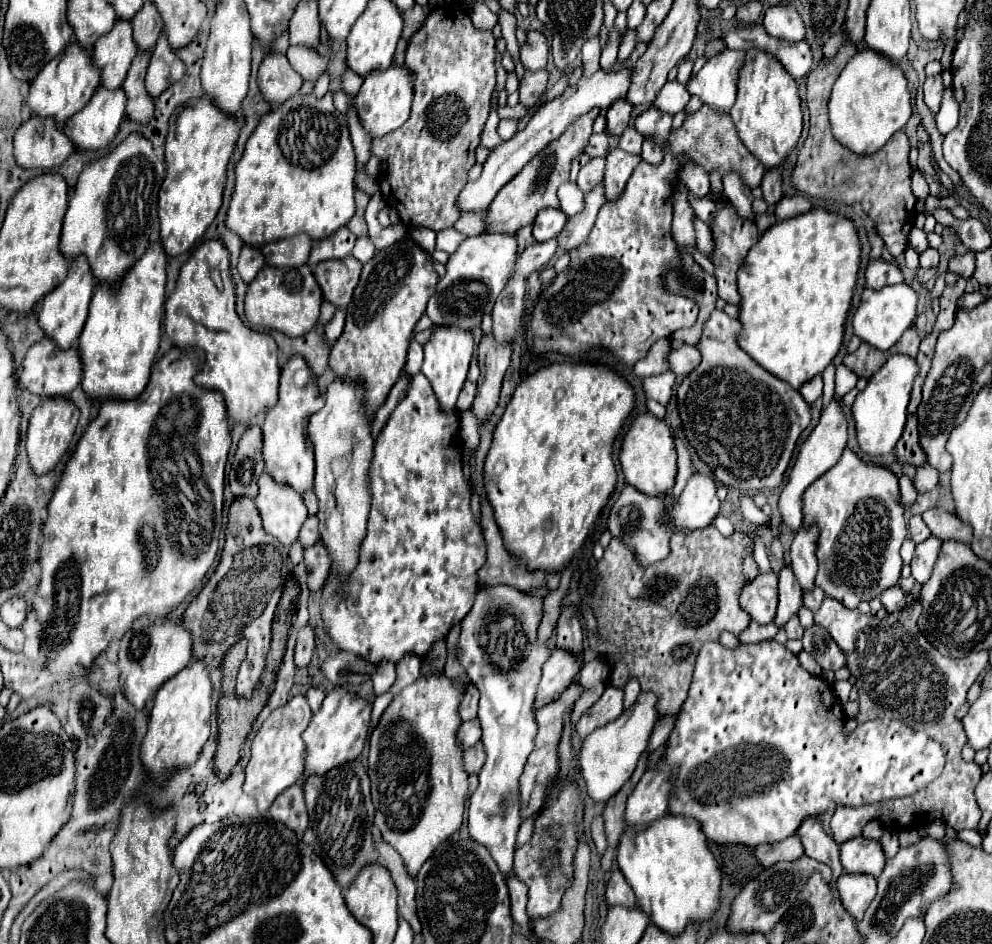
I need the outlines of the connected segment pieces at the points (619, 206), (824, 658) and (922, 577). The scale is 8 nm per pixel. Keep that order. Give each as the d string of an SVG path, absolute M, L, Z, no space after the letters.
M701 105L697 113L687 115L685 123L679 129L673 129L667 137L667 145L663 149L663 161L659 165L649 165L641 161L635 167L635 173L629 177L623 195L613 207L603 207L597 215L595 227L587 237L587 243L579 245L571 255L571 267L557 275L557 279L541 293L533 319L527 333L527 343L535 349L535 353L557 352L581 353L593 345L603 345L613 351L627 365L635 365L639 359L647 355L651 345L659 339L669 337L677 329L691 327L697 319L699 305L695 299L673 295L665 287L665 271L673 267L681 267L679 251L673 241L671 223L673 219L673 181L683 167L683 161L691 161L703 167L707 173L719 171L719 175L727 175L735 171L747 187L759 187L765 167L749 153L749 149L739 141L737 129L727 113L715 113L709 105Z
M813 625L813 627L805 629L801 643L803 643L803 649L807 653L811 653L823 669L837 671L845 665L845 655L837 647L837 643L831 639L827 629L823 629L819 625Z
M929 537L927 541L915 547L915 555L911 561L911 575L919 585L923 585L927 577L931 577L931 569L935 567L935 561L939 557L939 549L941 541L937 537Z

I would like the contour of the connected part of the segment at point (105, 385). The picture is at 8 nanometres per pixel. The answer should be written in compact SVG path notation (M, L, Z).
M155 241L151 249L131 267L131 273L119 285L119 293L111 293L107 285L97 285L85 329L79 337L83 359L83 391L93 399L135 399L143 393L151 367L159 349L161 317L165 303L167 255L163 245Z

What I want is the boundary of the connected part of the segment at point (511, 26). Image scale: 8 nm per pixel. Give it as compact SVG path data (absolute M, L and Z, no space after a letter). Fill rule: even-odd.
M501 10L498 15L498 23L502 28L502 37L506 40L506 47L509 51L513 63L515 63L515 73L517 73L517 77L521 79L523 77L523 71L525 71L525 67L523 67L520 58L520 48L517 43L517 39L515 36L516 30L516 18L513 14L508 13L505 10Z

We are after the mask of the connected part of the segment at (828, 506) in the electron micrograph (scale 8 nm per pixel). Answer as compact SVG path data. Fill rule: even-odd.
M849 447L843 451L839 461L823 473L817 481L809 485L803 495L803 521L815 523L819 527L819 543L817 543L817 559L819 559L819 575L815 583L825 591L827 597L841 601L845 607L857 607L859 601L871 601L881 595L885 589L897 585L901 575L901 543L907 539L905 527L905 507L901 503L897 475L891 469L871 465L861 461Z

